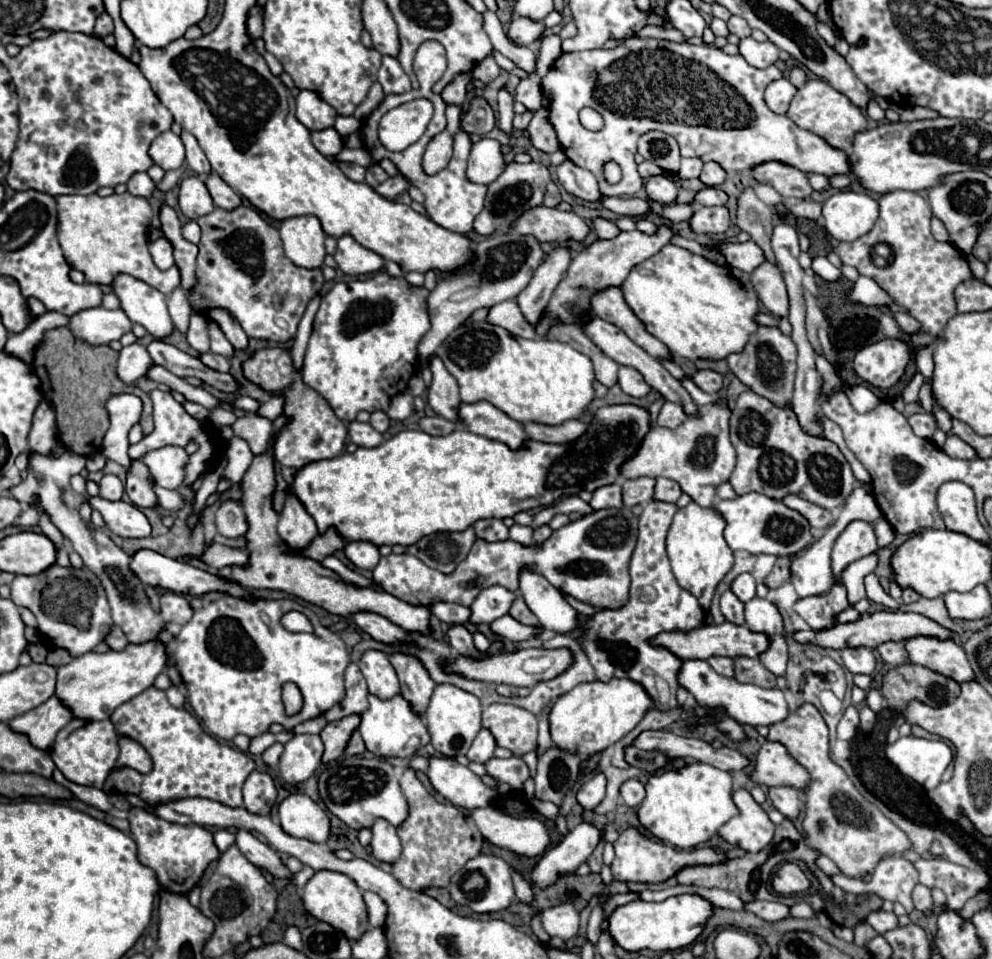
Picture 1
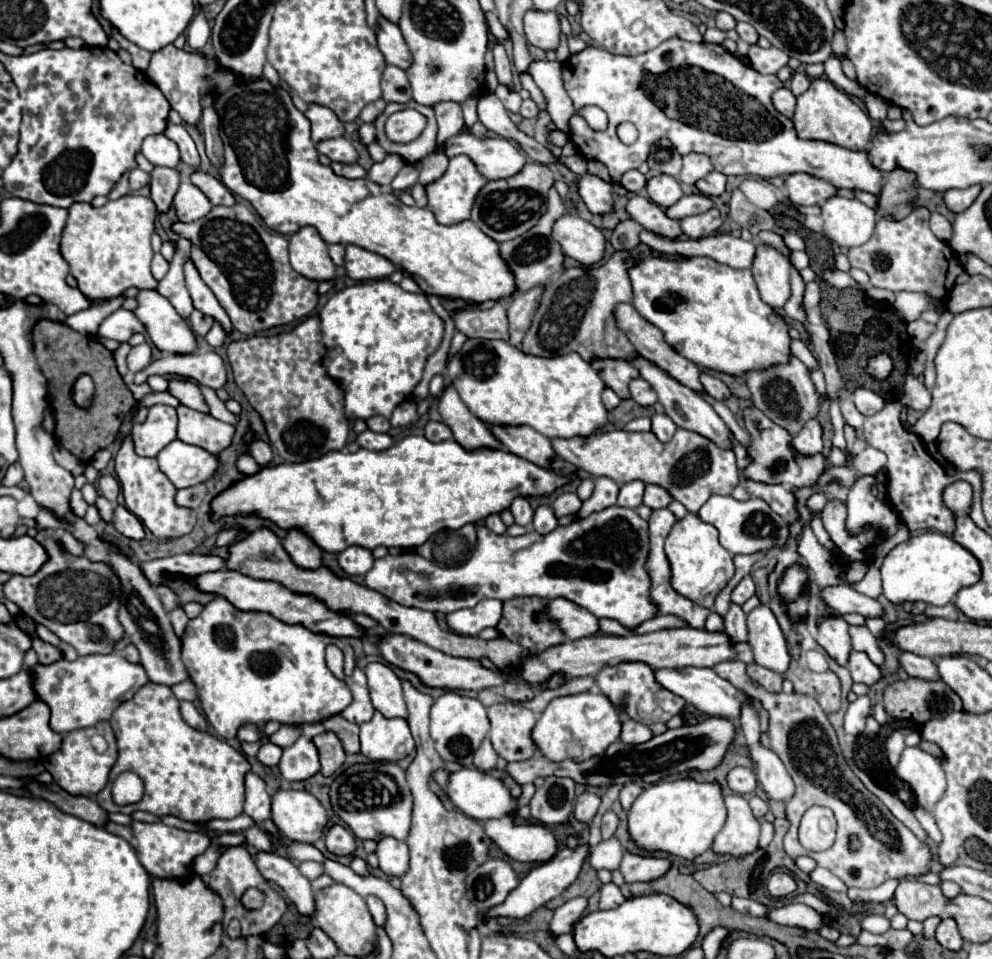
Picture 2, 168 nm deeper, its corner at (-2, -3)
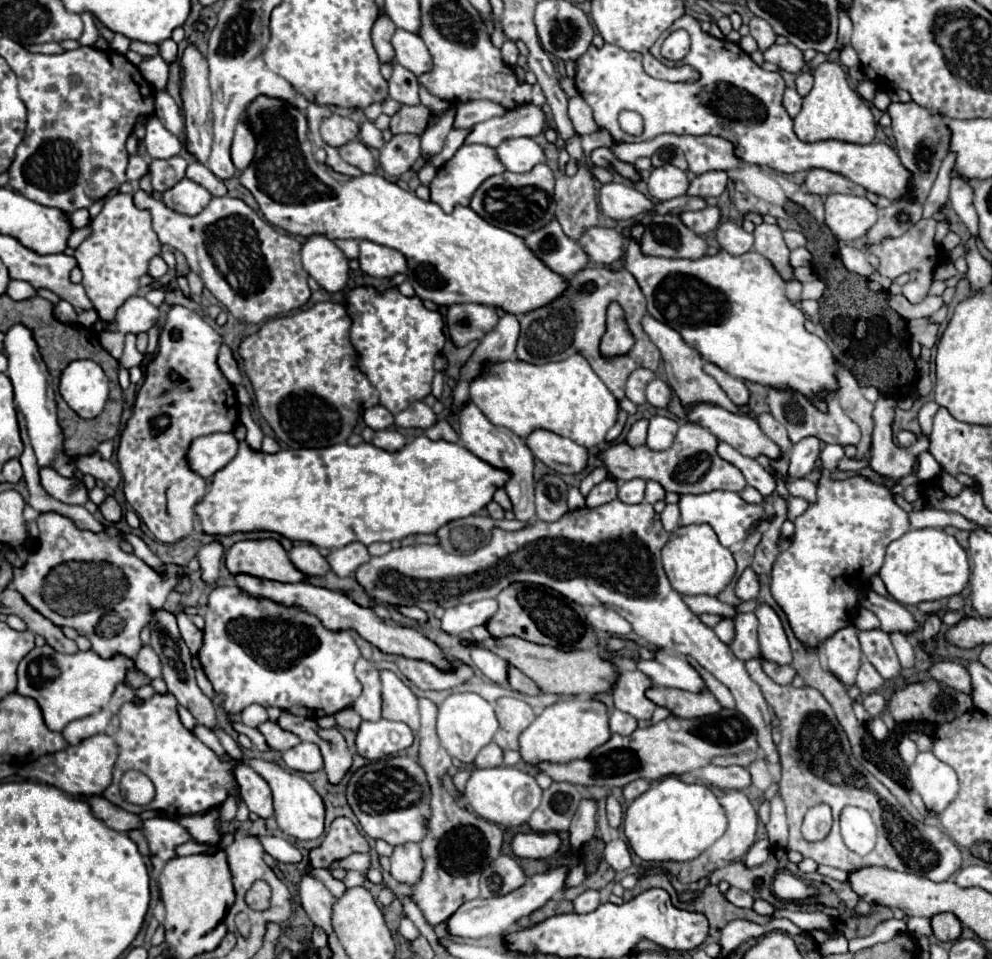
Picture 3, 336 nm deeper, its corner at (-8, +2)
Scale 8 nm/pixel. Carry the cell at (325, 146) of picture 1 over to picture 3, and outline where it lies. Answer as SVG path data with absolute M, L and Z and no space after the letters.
M359 140L349 142L339 148L339 154L345 162L349 162L351 166L357 166L361 172L371 172L371 174L375 172L375 160L363 142Z

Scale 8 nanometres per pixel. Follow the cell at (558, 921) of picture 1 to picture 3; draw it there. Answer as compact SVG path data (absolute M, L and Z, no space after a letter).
M587 890L581 896L577 896L577 900L573 904L575 904L575 912L577 914L593 912L599 906L599 892L597 890Z

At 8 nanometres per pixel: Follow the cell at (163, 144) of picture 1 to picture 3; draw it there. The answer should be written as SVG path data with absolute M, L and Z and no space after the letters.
M149 116L147 122L147 132L145 132L145 146L151 158L173 158L181 152L181 140L173 134L169 134L169 130L165 130L165 126L161 126L157 116Z

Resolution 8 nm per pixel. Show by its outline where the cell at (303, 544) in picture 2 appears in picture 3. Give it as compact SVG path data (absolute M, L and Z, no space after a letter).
M295 544L289 552L289 560L299 572L307 576L325 576L329 572L327 560L311 544Z

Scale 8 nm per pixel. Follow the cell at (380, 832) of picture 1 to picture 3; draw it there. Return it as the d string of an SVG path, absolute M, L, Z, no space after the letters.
M401 844L395 846L393 856L391 856L391 876L397 882L405 882L409 886L417 884L421 880L423 874L423 858L421 858L421 850L419 844Z

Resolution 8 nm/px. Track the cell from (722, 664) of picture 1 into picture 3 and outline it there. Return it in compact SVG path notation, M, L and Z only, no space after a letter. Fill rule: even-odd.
M761 660L745 662L749 676L759 684L767 704L775 710L775 716L781 724L781 780L779 794L787 806L789 820L789 850L801 852L805 858L813 858L817 864L827 864L845 872L851 872L861 866L885 866L899 872L919 874L933 882L951 880L953 874L961 868L961 850L959 846L937 826L915 820L897 798L851 754L849 740L839 726L833 708L815 688L795 688L795 686L779 686L775 684L763 670ZM815 804L829 804L833 810L833 828L829 836L821 842L807 842L801 836L801 816ZM855 804L871 812L873 822L879 830L877 846L867 856L857 856L851 852L839 834L839 812L847 806Z

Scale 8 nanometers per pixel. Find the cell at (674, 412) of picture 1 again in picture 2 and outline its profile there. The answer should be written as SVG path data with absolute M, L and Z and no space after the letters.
M657 413L657 415L651 417L651 421L653 421L653 429L651 431L657 435L659 441L667 443L667 441L673 439L677 427L675 427L675 423L671 421L671 417L667 413Z

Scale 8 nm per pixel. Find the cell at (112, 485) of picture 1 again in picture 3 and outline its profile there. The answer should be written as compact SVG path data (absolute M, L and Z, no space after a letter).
M99 452L91 454L91 456L77 456L75 458L75 466L77 470L81 470L84 475L91 475L95 480L105 482L109 488L117 488L121 476L119 470L105 458L101 458Z

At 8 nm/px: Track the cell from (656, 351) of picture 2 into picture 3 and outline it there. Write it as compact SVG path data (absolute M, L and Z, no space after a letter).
M649 314L643 318L643 330L645 330L647 336L655 342L655 346L661 350L661 356L663 356L663 360L665 360L665 370L667 370L669 384L671 384L671 388L675 390L675 394L679 396L679 400L681 400L681 404L683 404L685 410L689 410L689 406L697 406L697 402L709 402L709 404L721 406L721 408L725 408L725 410L729 410L729 412L733 412L733 414L741 414L741 412L739 412L739 406L735 406L735 404L727 398L727 394L719 388L719 384L717 384L709 374L703 372L703 368L701 368L701 366L703 366L703 358L699 356L697 350L693 350L691 346L687 346L687 344L683 342L683 338L681 338L681 334L679 334L677 330L669 328L667 324L655 320L655 318L649 316Z

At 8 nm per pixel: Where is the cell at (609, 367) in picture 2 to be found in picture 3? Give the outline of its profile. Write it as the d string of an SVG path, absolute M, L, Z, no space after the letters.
M637 368L629 380L627 380L627 398L631 402L635 402L637 406L639 404L645 404L645 386L655 378L655 374L651 370L645 370L645 368Z

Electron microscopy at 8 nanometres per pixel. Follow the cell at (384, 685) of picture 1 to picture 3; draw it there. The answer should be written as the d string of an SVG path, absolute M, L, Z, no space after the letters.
M381 672L383 682L383 712L385 720L405 722L413 732L419 730L419 706L417 696L405 686L393 672Z

